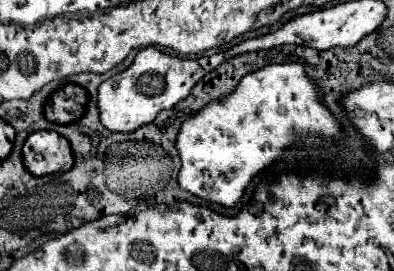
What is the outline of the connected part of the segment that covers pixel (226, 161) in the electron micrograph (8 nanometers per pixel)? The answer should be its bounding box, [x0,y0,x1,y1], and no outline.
[178,64,344,208]

